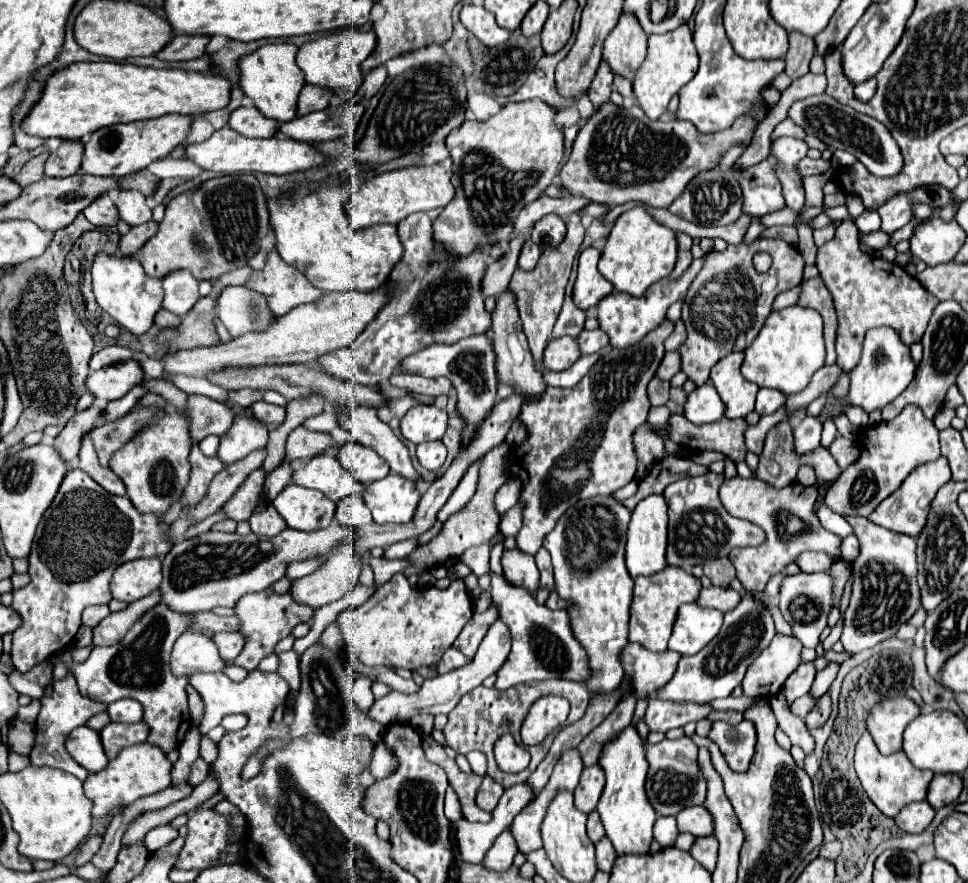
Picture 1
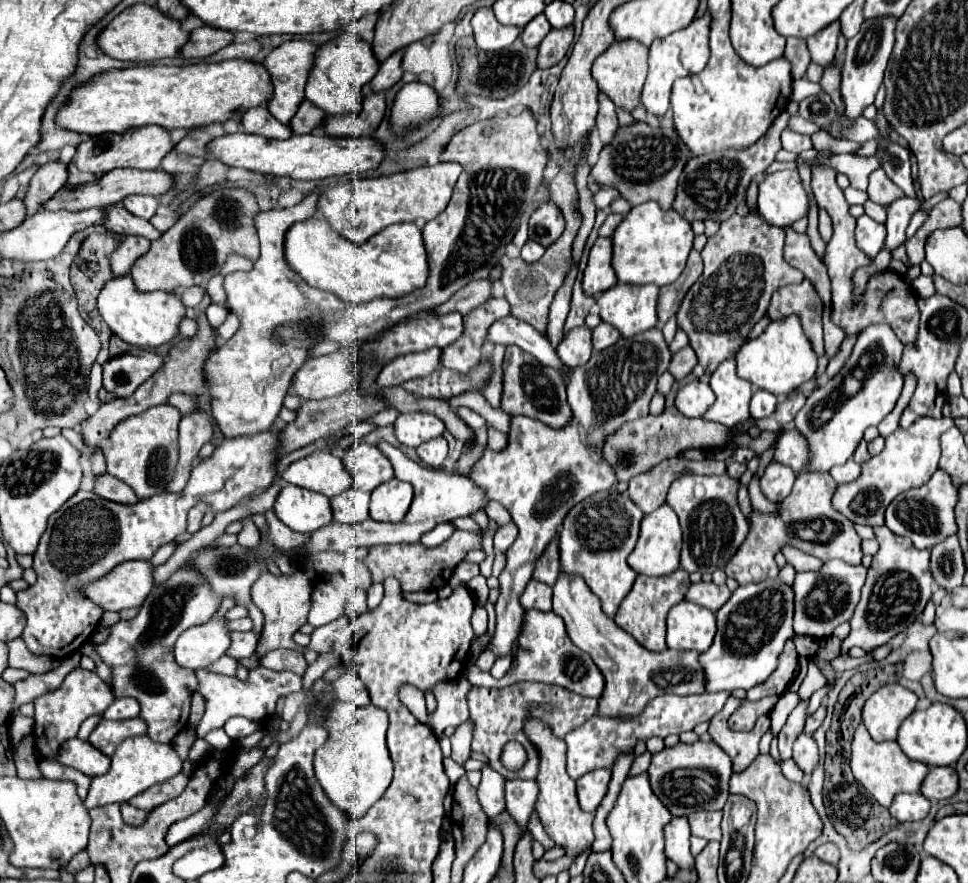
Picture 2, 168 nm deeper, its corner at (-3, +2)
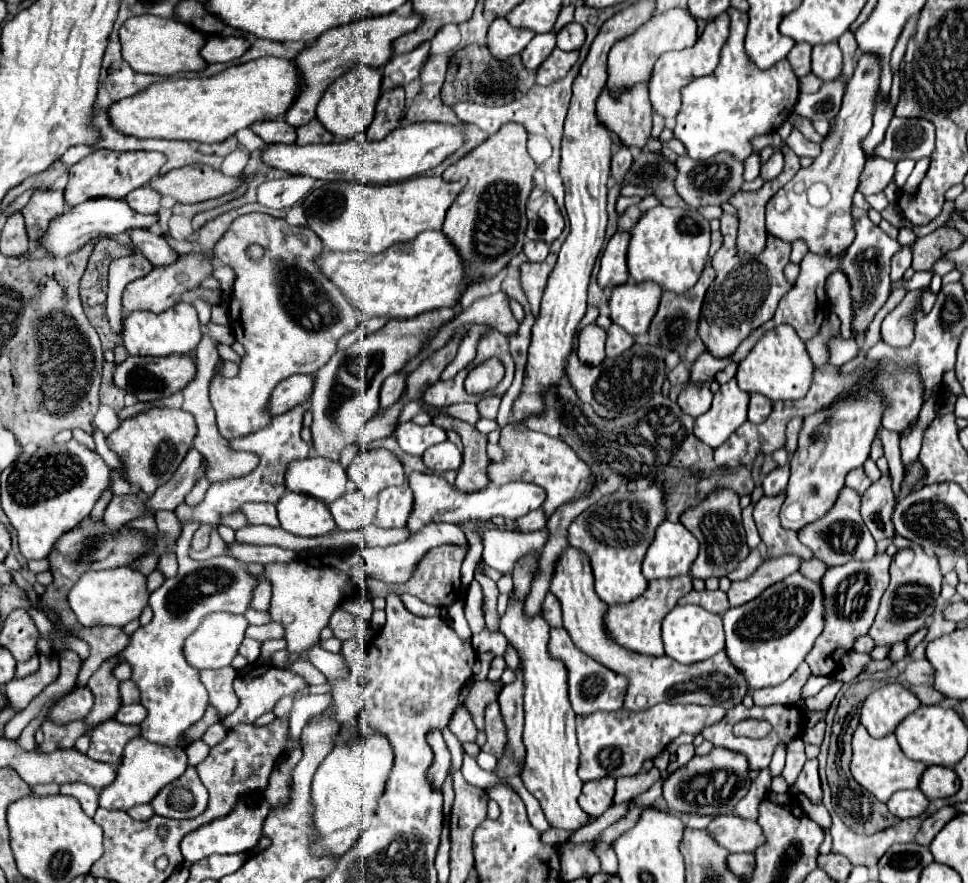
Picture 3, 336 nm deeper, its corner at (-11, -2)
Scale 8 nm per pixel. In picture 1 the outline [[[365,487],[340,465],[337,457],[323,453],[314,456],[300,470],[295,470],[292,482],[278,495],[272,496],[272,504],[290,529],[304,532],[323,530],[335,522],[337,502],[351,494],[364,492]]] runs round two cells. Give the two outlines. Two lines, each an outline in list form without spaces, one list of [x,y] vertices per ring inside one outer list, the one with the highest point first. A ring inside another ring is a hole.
[[[326,453],[314,456],[303,468],[295,470],[292,482],[305,488],[320,490],[334,503],[351,494],[362,493],[366,487],[340,465],[337,457]]]
[[[293,482],[272,496],[272,504],[290,529],[312,532],[329,528],[335,522],[337,503],[320,490],[305,488]]]

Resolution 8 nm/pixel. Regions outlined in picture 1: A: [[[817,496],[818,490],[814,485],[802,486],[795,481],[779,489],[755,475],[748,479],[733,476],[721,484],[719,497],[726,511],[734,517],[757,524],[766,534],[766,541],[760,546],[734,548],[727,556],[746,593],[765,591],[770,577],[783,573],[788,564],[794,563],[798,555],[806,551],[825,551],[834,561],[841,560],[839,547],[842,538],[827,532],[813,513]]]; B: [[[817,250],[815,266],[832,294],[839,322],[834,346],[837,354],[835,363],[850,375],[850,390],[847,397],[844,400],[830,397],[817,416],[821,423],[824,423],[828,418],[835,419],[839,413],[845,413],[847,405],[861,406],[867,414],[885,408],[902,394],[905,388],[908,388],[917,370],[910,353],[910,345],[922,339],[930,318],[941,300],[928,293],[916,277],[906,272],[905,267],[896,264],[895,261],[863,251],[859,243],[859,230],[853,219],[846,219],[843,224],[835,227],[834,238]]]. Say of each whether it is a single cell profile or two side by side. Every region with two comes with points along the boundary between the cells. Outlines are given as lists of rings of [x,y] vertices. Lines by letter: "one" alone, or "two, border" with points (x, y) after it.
A: one
B: two, border (909, 345), (891, 326), (872, 327), (864, 335), (859, 362), (849, 372)

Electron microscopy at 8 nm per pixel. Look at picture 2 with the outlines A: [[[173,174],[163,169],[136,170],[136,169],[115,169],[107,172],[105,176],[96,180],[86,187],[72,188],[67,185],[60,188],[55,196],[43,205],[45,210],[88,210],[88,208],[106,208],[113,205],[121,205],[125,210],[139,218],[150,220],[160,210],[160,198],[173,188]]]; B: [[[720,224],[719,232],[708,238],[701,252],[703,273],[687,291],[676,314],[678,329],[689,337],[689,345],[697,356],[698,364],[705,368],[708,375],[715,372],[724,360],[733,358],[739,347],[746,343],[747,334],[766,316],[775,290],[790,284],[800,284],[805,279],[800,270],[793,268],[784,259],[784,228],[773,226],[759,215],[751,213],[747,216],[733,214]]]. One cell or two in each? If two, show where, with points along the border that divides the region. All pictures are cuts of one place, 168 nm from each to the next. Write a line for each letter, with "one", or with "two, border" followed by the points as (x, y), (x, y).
A: two, border (159, 198), (148, 194), (131, 194), (127, 195), (121, 201), (121, 204)
B: one

